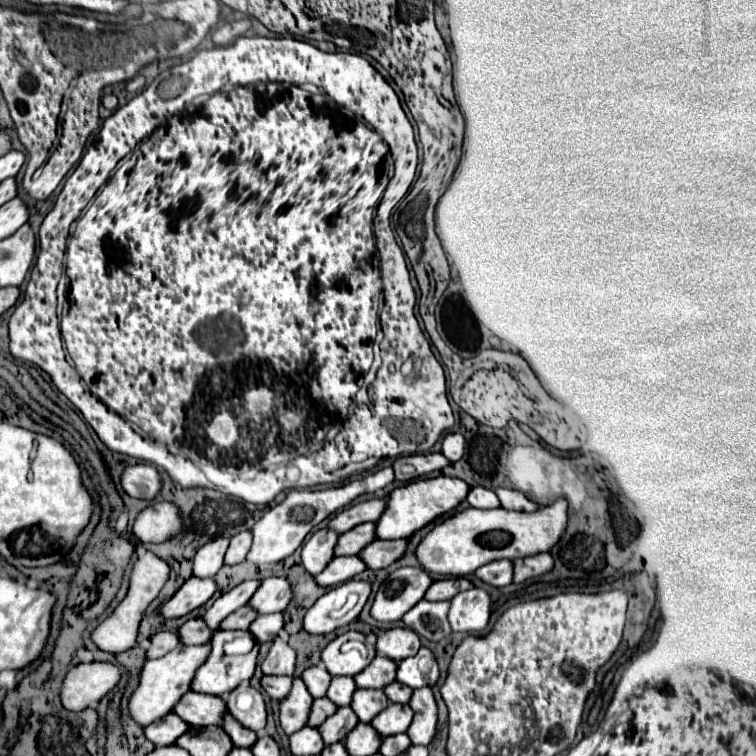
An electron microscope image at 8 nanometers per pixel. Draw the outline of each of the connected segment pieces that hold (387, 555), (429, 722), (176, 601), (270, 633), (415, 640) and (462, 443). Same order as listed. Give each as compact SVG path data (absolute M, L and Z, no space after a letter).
M397 539L397 541L373 541L365 547L365 551L359 553L359 557L367 563L369 569L385 569L399 561L405 551L407 551L409 541L407 539Z
M431 687L413 691L409 705L415 717L407 735L411 737L413 745L429 745L437 731L437 703L435 703Z
M191 577L189 581L183 583L183 587L161 607L161 615L171 619L171 617L183 617L189 611L201 607L207 603L213 593L217 591L215 579L197 579Z
M283 613L259 615L259 617L251 623L249 631L255 635L255 639L257 639L259 643L263 643L263 641L273 641L273 639L277 637L277 633L283 629L283 625L285 625Z
M407 627L391 629L391 631L385 631L383 635L377 637L377 653L385 655L397 663L401 659L415 655L419 649L421 649L419 635Z
M451 433L443 439L441 453L451 461L459 461L465 455L465 449L467 449L467 439L461 433Z

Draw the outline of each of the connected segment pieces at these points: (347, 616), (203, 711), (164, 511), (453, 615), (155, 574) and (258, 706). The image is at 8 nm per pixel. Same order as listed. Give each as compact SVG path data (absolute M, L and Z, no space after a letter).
M351 579L333 587L329 593L317 599L317 603L307 611L303 627L313 635L331 633L359 617L371 595L371 583L363 579Z
M189 691L175 705L175 713L193 727L207 727L207 725L221 725L227 707L223 697Z
M159 501L137 515L133 533L143 543L163 543L165 539L173 539L177 531L185 531L185 519L181 515L175 503Z
M471 589L451 599L449 621L453 631L479 633L491 619L491 595L485 589Z
M147 551L143 555L137 557L137 563L133 567L133 573L131 573L131 585L129 585L129 593L127 597L123 599L123 603L113 611L113 615L109 615L105 621L101 621L101 625L93 631L93 641L107 653L123 653L123 651L129 651L137 645L137 633L139 633L139 623L149 607L149 603L153 599L157 599L159 591L163 589L163 585L167 583L169 579L169 565L159 559L155 553Z
M247 683L227 695L229 713L247 729L263 731L267 723L267 709L265 699L259 691L249 687Z

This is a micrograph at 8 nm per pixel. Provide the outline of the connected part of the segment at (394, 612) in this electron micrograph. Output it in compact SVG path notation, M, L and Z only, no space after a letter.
M401 567L393 571L379 587L371 615L383 623L399 621L425 597L429 583L433 583L433 577L423 567Z

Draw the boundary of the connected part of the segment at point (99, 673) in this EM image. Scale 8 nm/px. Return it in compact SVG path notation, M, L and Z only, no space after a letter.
M79 663L65 677L61 687L61 703L69 711L95 709L121 681L121 667L111 663Z

